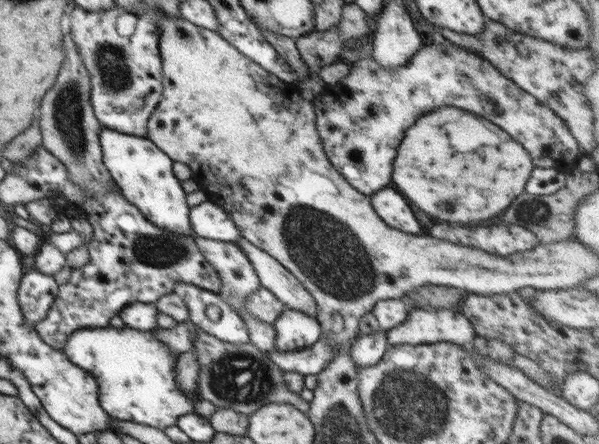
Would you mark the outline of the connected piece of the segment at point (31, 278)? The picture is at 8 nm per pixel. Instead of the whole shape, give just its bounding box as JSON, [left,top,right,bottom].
[18,270,59,323]

